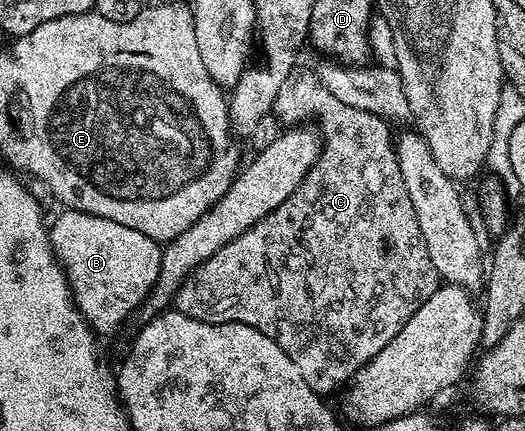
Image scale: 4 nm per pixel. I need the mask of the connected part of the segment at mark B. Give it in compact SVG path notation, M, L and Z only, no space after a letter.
M68 209L60 213L49 227L49 240L65 270L81 318L89 322L98 336L104 337L119 330L129 314L144 304L159 277L162 244L139 233L139 229L127 229L127 225L107 217Z

